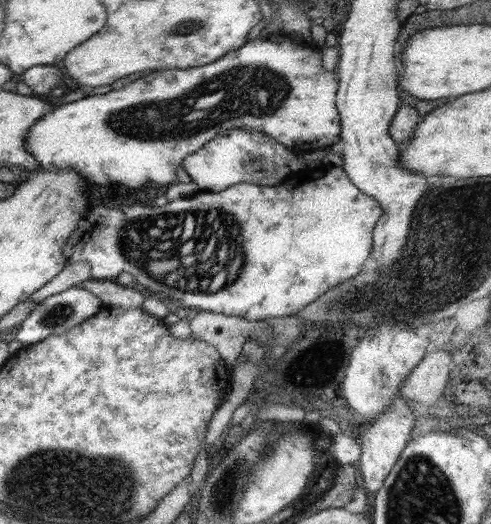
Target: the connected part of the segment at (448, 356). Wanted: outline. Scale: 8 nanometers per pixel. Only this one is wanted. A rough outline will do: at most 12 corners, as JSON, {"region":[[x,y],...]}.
{"region":[[427,354],[403,381],[400,400],[431,408],[444,394],[452,354]]}

